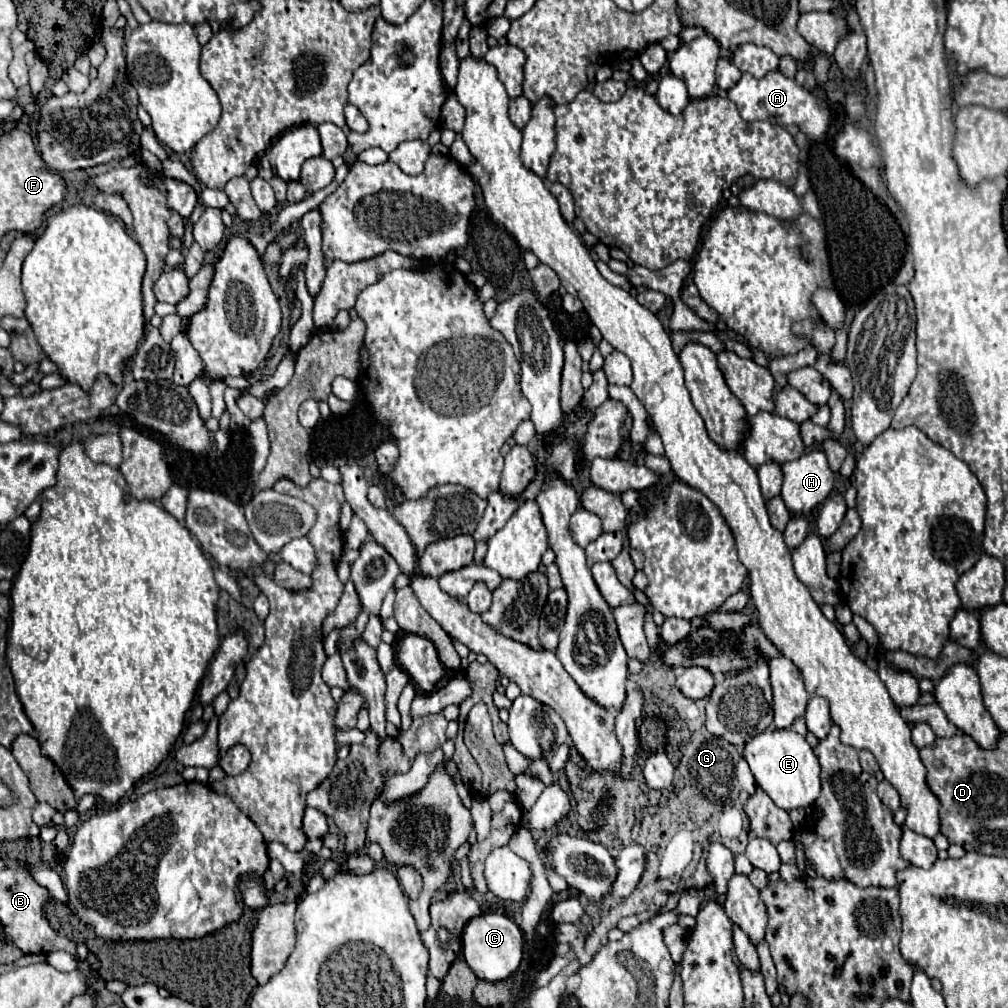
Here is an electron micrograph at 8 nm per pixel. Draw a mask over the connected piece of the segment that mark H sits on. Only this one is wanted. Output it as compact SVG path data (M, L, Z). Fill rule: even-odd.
M812 450L802 458L782 464L782 500L794 516L818 510L834 490L834 474L824 452Z

